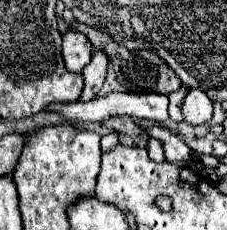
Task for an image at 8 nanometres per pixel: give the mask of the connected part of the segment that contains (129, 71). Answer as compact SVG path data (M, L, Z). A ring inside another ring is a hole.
M77 20L69 28L83 32L91 40L91 44L95 48L101 48L109 56L109 60L113 64L113 70L117 72L119 82L123 82L123 86L129 92L161 92L161 94L171 94L171 92L177 92L181 88L181 80L177 78L177 74L157 54L151 54L151 50L127 50L127 48L119 46L117 42L113 42L107 34L103 34L103 32L91 28L91 26L85 26L83 22L77 22Z

